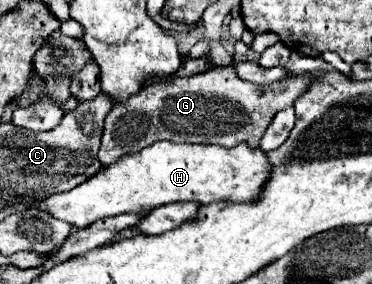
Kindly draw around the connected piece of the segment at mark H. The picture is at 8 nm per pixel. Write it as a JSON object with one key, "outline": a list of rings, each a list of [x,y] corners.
{"outline":[[[164,140],[120,158],[112,166],[102,168],[96,176],[88,178],[84,184],[76,186],[72,192],[54,194],[36,206],[76,228],[88,228],[96,220],[108,216],[150,212],[162,204],[178,200],[194,200],[198,204],[220,200],[246,204],[258,200],[260,188],[264,188],[270,172],[272,166],[266,160],[266,152],[252,150],[246,144],[222,148],[210,144],[174,144]]]}

